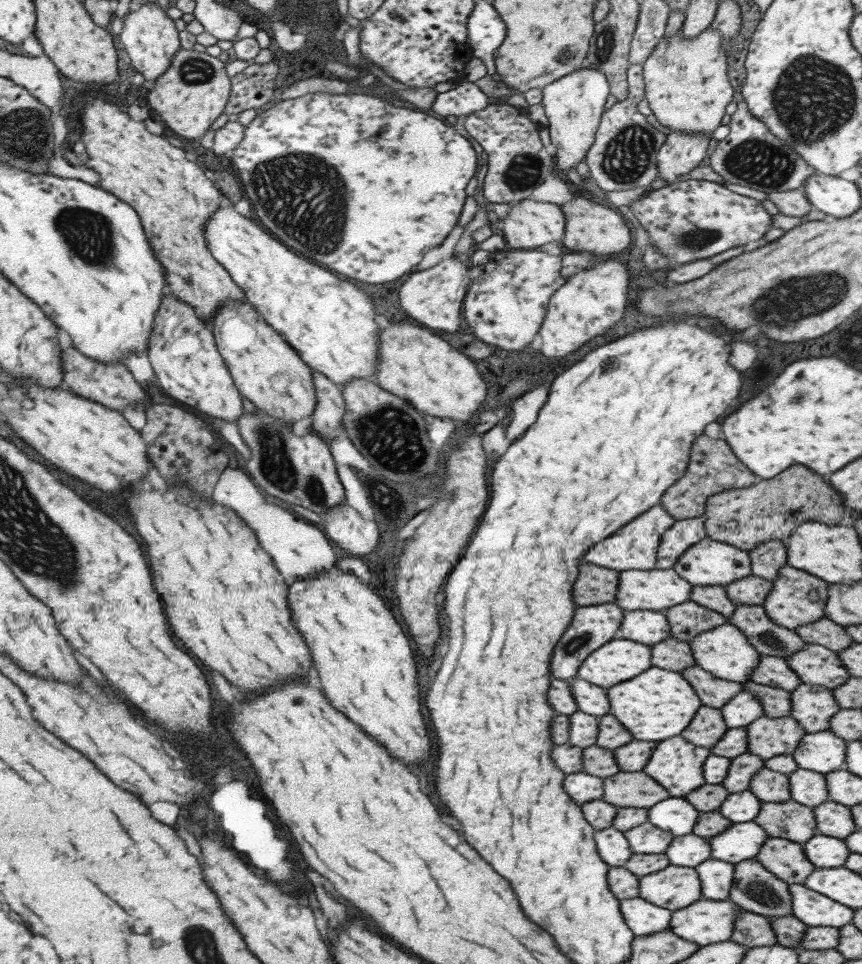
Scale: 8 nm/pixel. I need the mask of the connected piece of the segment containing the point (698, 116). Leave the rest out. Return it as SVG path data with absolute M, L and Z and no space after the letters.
M711 27L689 39L681 35L681 28L671 37L662 39L653 47L653 53L642 64L644 98L657 122L672 131L685 133L707 133L710 135L720 125L725 114L725 106L732 101L733 87L727 78L727 55L721 47L721 35Z

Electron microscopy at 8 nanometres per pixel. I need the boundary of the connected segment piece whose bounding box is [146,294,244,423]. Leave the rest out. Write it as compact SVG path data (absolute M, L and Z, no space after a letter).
M173 294L163 295L153 317L153 332L147 339L146 355L159 388L216 420L235 422L244 408L241 396L217 352L212 330L195 314L193 307Z

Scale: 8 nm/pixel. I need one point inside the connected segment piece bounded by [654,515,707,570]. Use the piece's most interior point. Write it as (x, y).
(683, 533)

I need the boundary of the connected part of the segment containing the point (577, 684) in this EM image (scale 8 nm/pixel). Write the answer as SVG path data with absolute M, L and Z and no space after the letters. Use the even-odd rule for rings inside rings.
M571 677L566 680L571 688L571 696L575 700L576 710L600 717L609 713L609 700L607 700L607 689L589 684L585 680Z

